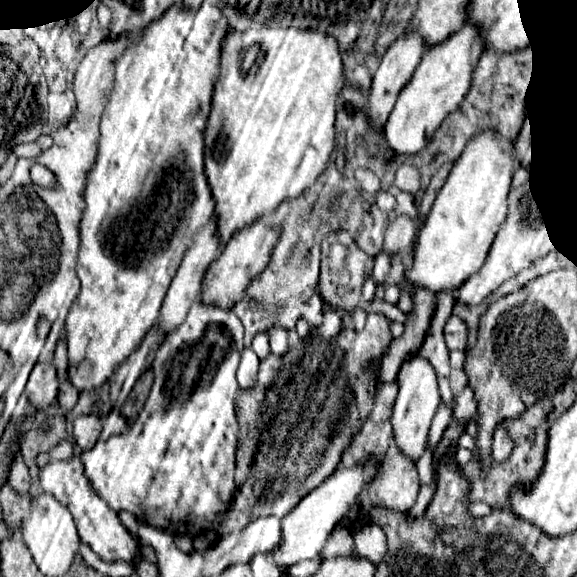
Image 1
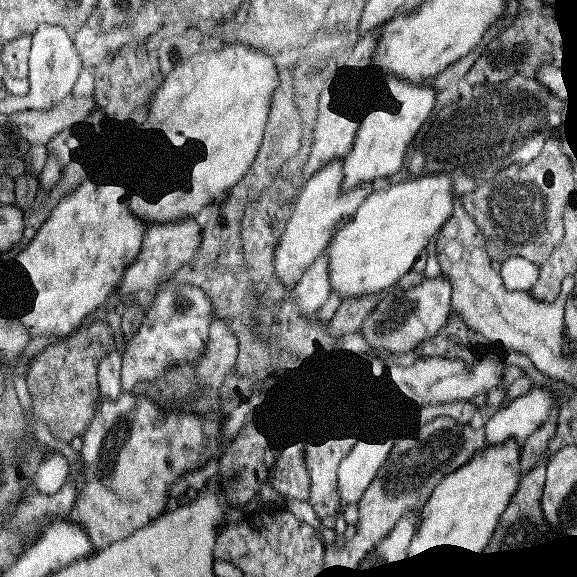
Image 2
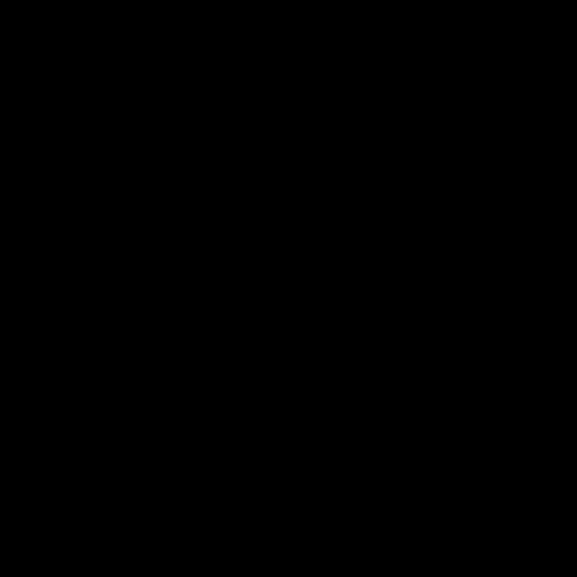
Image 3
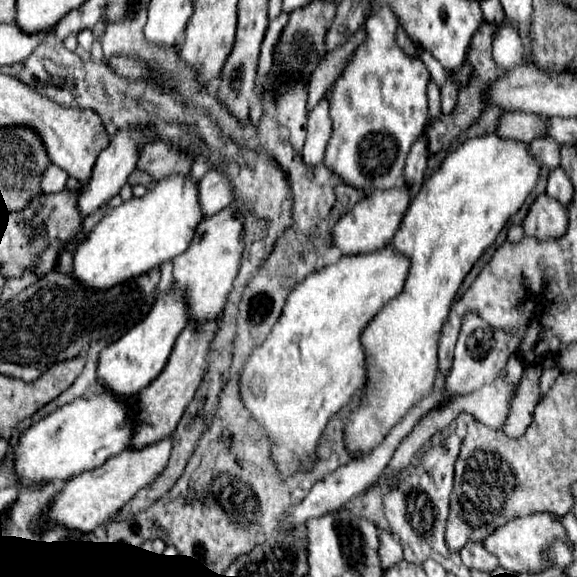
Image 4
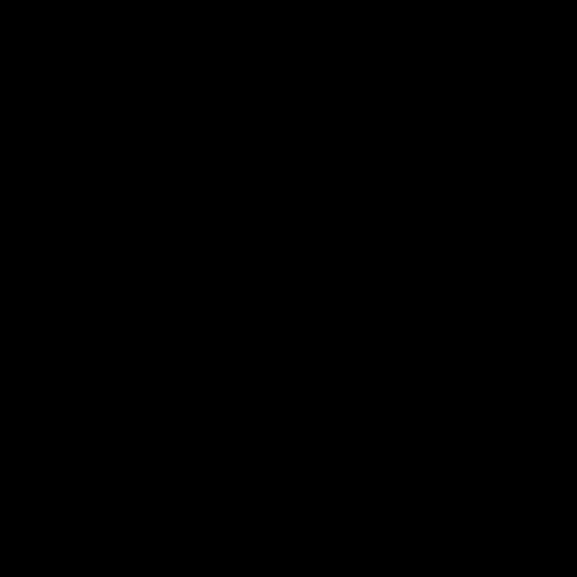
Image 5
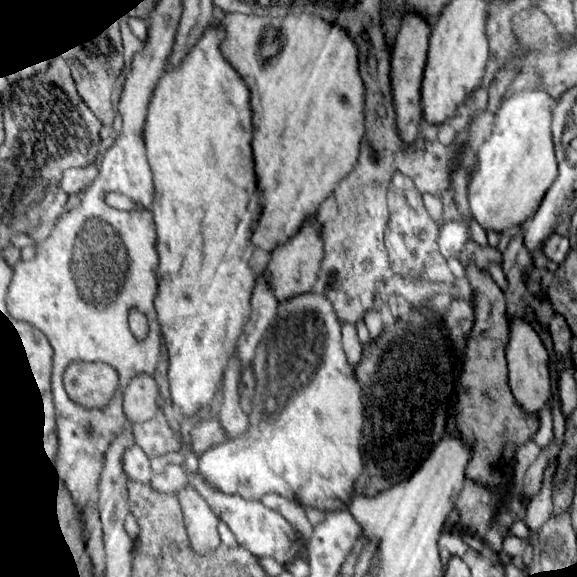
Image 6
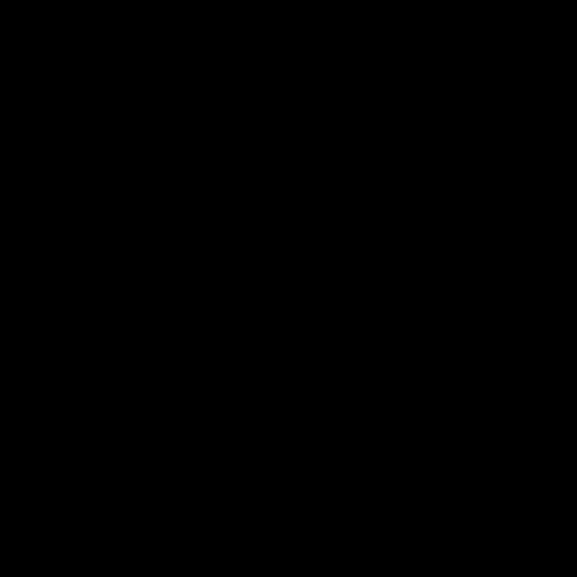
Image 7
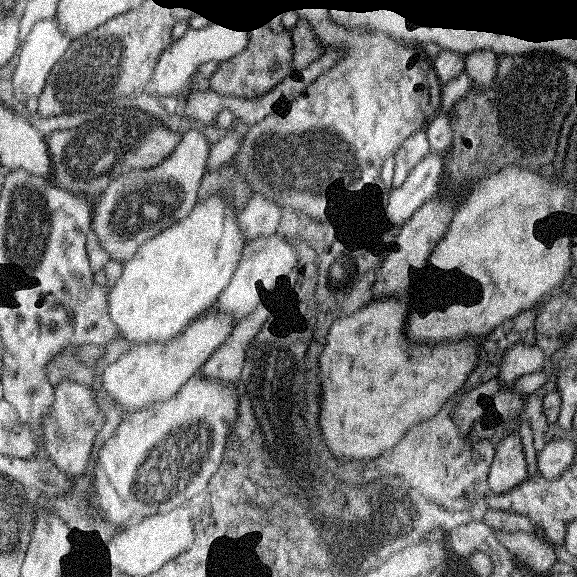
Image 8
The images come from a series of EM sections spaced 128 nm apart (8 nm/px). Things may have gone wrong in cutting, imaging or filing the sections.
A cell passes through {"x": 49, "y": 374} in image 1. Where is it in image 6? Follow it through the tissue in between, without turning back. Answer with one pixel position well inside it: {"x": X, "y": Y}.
{"x": 139, "y": 404}

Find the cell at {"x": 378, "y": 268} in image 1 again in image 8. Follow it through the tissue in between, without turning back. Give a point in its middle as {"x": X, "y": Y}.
{"x": 261, "y": 219}

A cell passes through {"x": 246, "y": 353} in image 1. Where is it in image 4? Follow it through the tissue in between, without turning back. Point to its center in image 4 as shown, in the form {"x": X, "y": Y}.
{"x": 320, "y": 130}

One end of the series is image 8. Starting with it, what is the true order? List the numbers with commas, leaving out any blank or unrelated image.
8, 2, 4, 6, 1

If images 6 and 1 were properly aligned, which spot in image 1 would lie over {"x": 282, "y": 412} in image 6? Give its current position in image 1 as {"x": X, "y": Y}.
{"x": 163, "y": 425}

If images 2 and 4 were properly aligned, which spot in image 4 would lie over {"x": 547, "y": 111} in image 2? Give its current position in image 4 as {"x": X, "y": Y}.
{"x": 4, "y": 339}

